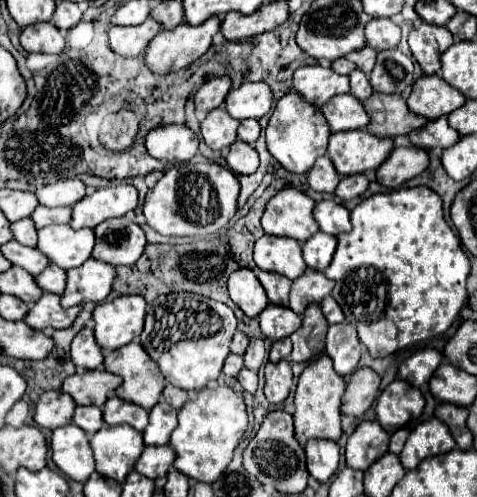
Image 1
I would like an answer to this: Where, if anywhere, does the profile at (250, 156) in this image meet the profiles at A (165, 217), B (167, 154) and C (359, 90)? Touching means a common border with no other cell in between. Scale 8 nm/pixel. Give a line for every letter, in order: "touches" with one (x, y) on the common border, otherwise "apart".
A: touches (230, 168)
B: apart
C: apart

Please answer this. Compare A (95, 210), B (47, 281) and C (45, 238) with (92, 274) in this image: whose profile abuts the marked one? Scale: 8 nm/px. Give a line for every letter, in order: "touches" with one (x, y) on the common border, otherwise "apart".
A: apart
B: touches (63, 284)
C: touches (78, 265)

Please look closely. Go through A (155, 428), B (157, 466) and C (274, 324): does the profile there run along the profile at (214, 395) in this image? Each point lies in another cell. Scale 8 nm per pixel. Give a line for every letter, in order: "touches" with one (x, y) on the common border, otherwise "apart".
A: touches (175, 427)
B: touches (174, 452)
C: apart

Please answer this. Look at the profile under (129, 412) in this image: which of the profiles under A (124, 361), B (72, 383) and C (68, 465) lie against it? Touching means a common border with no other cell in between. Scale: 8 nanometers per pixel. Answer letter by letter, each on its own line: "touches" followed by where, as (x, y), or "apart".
A: touches (131, 401)
B: touches (107, 398)
C: apart

